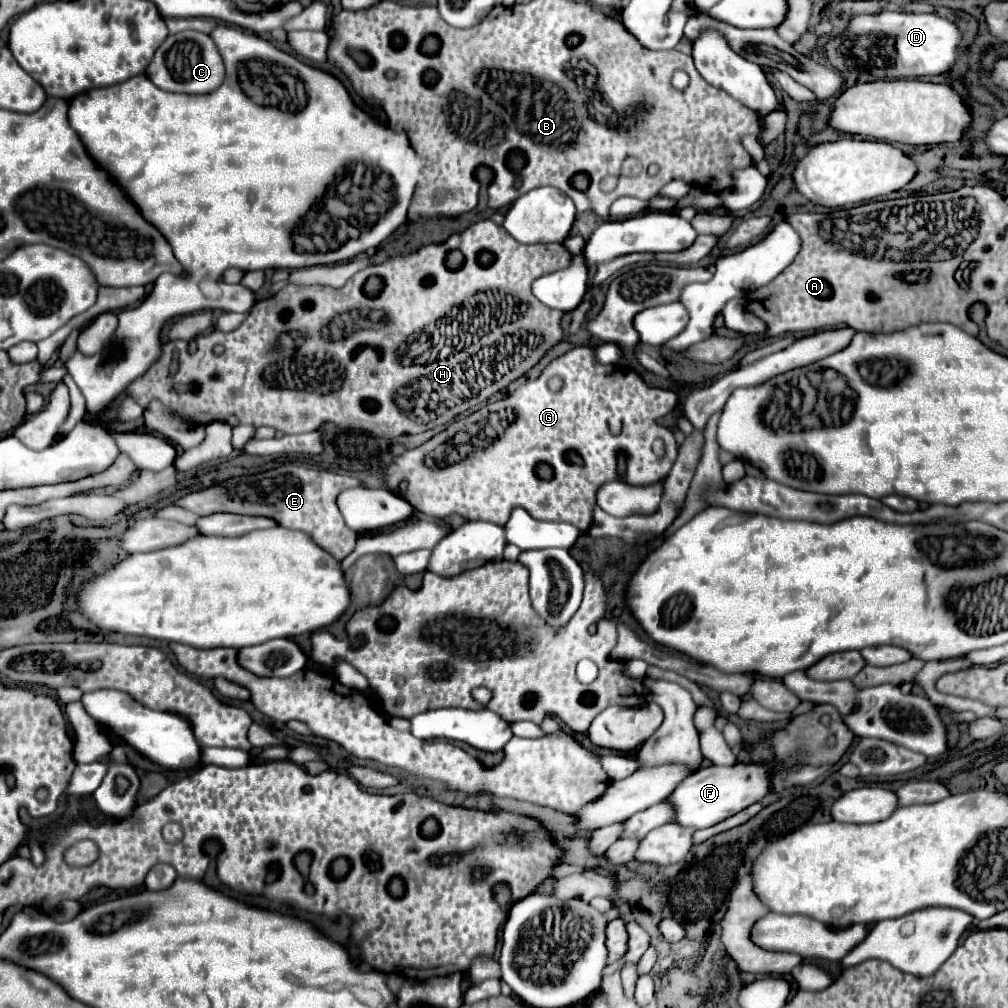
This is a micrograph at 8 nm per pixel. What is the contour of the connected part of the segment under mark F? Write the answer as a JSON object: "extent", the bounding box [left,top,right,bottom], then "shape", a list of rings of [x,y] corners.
{"extent":[665,763,771,829],"shape":[[[737,763],[733,767],[701,767],[699,771],[691,773],[691,777],[685,777],[685,781],[681,781],[681,785],[677,785],[677,789],[665,799],[673,807],[671,823],[691,825],[693,829],[705,829],[731,817],[733,813],[739,813],[741,809],[757,803],[769,793],[769,773],[771,769],[767,765],[753,763]]]}

